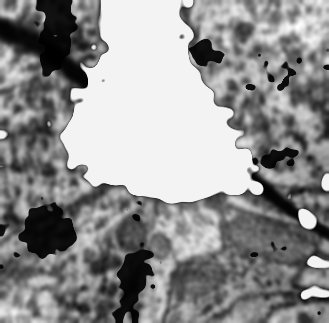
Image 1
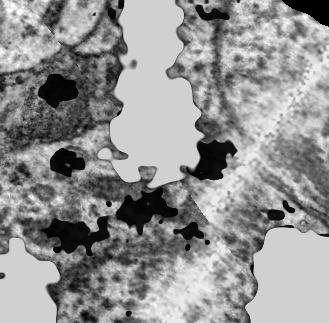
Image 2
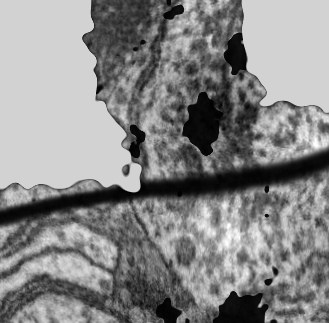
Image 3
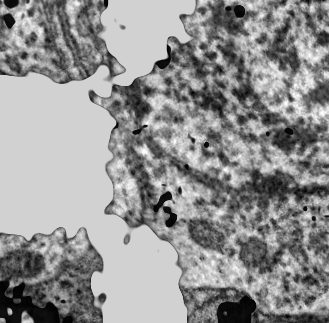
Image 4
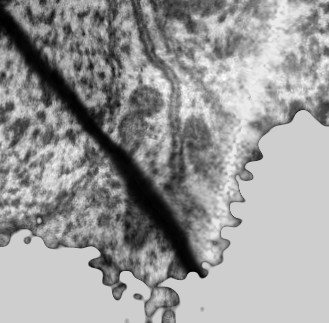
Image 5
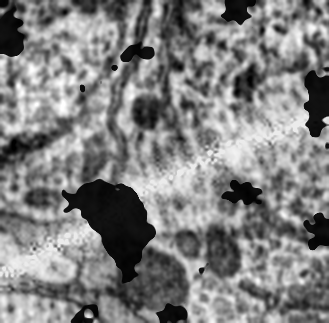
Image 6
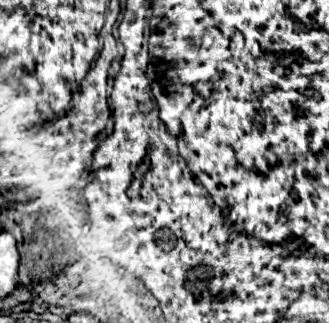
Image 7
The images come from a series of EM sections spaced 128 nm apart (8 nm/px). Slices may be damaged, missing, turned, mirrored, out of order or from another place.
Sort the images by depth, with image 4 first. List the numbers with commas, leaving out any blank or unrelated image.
4, 7, 1, 6, 5, 2, 3

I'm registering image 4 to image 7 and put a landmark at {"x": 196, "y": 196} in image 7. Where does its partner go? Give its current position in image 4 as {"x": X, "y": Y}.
{"x": 206, "y": 185}

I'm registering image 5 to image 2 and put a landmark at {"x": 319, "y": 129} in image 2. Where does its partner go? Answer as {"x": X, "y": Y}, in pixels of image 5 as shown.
{"x": 220, "y": 23}

